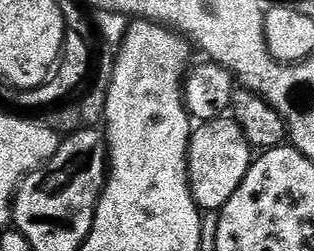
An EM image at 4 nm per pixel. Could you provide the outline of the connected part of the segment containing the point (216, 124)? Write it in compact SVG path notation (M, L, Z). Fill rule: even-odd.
M231 118L205 120L197 123L192 129L192 141L188 147L188 185L192 187L194 202L200 207L201 213L217 212L234 198L234 190L242 186L246 174L250 170L254 159L254 149L246 142L242 130Z

